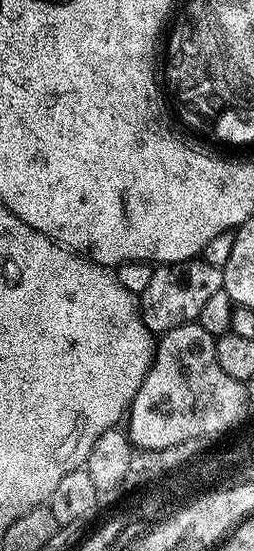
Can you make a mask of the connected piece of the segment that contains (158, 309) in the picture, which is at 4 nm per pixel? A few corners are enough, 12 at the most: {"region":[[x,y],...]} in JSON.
{"region":[[201,259],[155,268],[140,312],[161,335],[197,322],[222,287]]}

